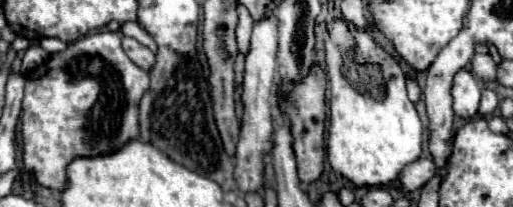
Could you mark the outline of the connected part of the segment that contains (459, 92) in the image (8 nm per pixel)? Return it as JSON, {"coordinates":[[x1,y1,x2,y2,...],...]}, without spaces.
{"coordinates":[[463,67,455,73,453,87,451,87,451,97,453,97,455,115,459,115,463,119,473,119,477,115,481,85,469,69]]}

